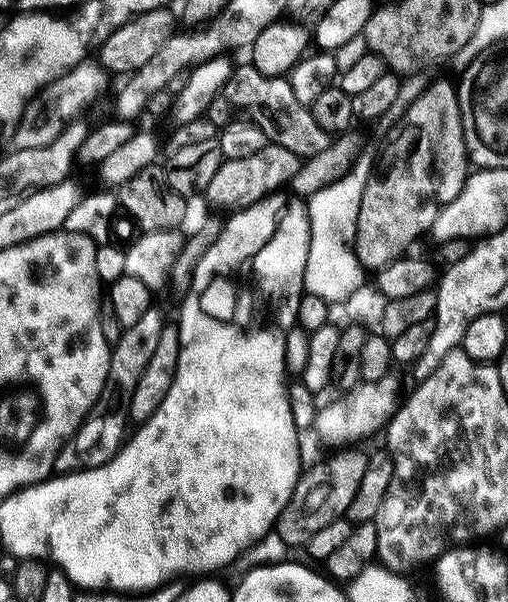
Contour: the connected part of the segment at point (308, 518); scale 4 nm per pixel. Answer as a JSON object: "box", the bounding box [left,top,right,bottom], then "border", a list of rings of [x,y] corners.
{"box":[273,449,367,548],"border":[[[343,449],[338,453],[331,453],[324,463],[319,463],[308,471],[306,468],[300,474],[293,493],[285,509],[281,509],[279,519],[273,528],[274,534],[279,535],[281,541],[287,543],[288,548],[306,548],[309,537],[313,537],[317,529],[325,529],[325,525],[346,516],[349,504],[353,502],[353,496],[361,486],[361,477],[365,473],[367,464],[367,455],[364,452],[351,450],[355,449]]]}

